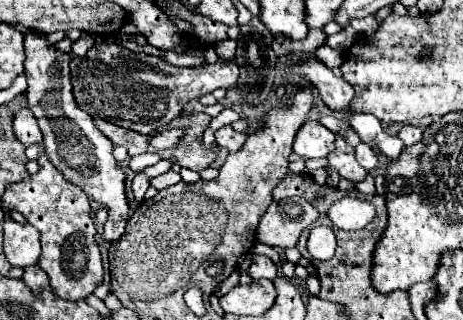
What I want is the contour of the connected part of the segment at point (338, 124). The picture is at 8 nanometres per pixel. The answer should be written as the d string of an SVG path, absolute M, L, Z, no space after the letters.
M330 115L321 117L319 121L334 134L344 137L349 145L356 147L361 143L359 136L351 129L344 119Z

